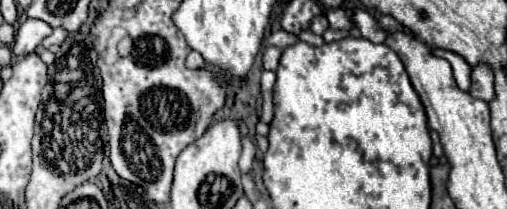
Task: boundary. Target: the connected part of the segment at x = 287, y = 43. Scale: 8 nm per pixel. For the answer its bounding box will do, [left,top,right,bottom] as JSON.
[267,29,299,49]

